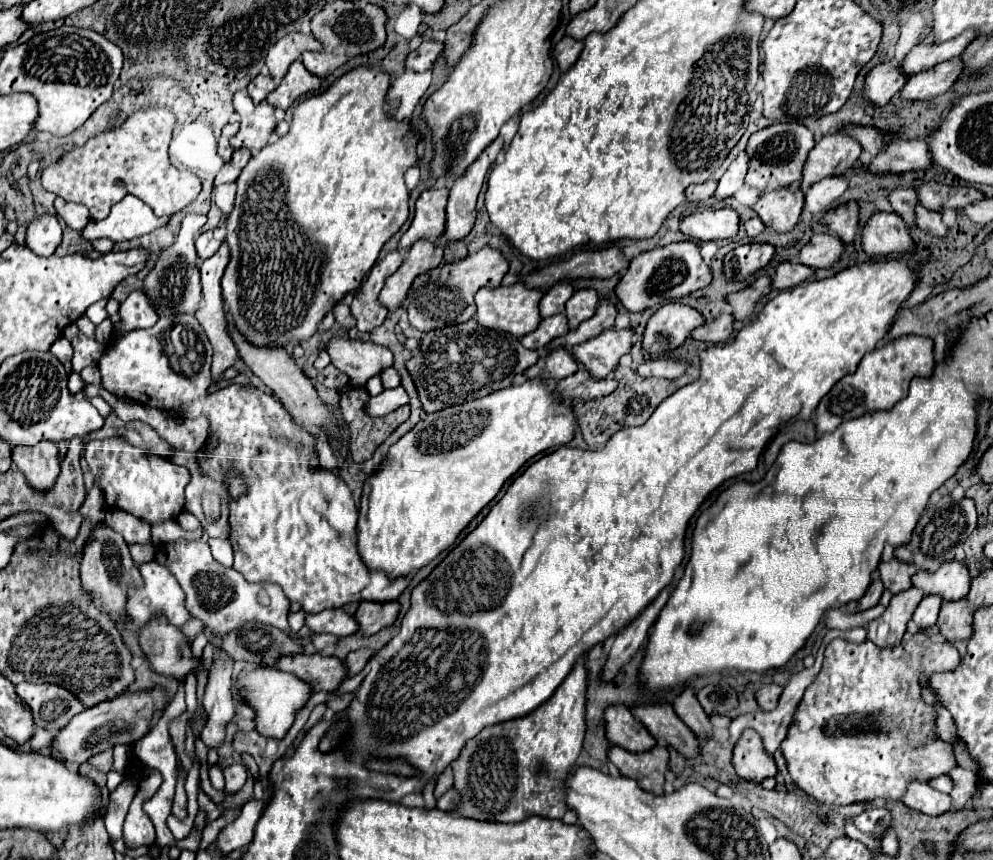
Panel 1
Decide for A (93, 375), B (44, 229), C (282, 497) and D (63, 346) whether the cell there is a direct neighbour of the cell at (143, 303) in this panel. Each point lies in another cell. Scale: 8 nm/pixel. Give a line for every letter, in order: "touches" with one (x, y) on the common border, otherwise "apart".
A: apart
B: apart
C: touches (139, 328)
D: apart

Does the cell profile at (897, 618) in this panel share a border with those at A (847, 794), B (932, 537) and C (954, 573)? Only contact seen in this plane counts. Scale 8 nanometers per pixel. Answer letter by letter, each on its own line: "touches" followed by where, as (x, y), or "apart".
A: touches (887, 646)
B: apart
C: touches (919, 588)

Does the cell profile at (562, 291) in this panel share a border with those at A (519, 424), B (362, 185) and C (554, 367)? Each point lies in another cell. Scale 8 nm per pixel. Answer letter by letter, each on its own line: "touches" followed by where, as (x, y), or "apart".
A: apart
B: apart
C: apart

